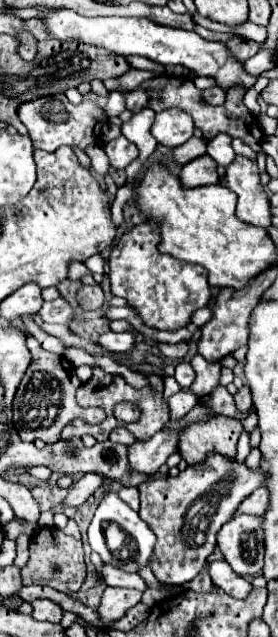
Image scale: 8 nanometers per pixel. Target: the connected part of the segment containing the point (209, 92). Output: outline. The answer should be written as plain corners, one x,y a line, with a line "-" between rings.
217,86
207,88
207,90
203,90
203,100
205,100
207,104
211,104
211,106
221,106
221,104
225,102
225,92
219,90

